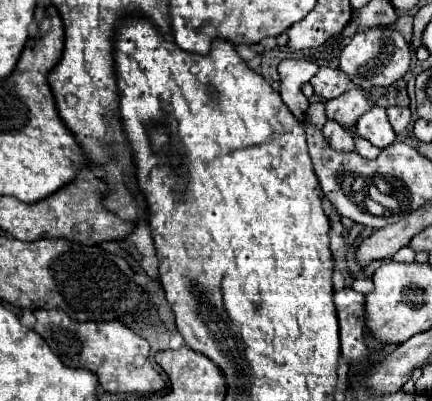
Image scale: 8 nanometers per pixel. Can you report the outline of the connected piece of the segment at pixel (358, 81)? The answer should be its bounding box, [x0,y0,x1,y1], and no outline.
[340,27,410,91]

